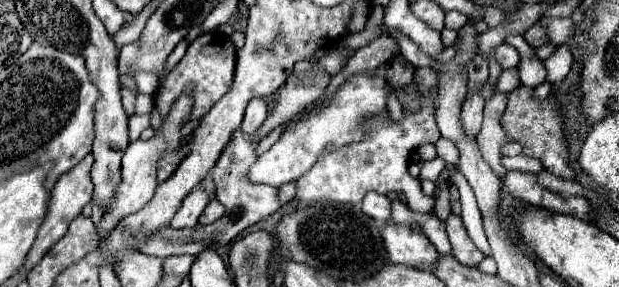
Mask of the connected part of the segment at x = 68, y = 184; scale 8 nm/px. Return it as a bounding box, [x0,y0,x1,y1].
[21,153,93,269]

